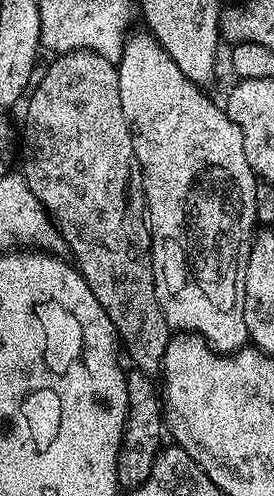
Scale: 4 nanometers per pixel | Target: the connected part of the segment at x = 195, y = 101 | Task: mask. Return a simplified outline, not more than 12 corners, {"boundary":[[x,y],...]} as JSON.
{"boundary":[[150,33],[117,69],[157,304],[248,345],[257,176]]}

